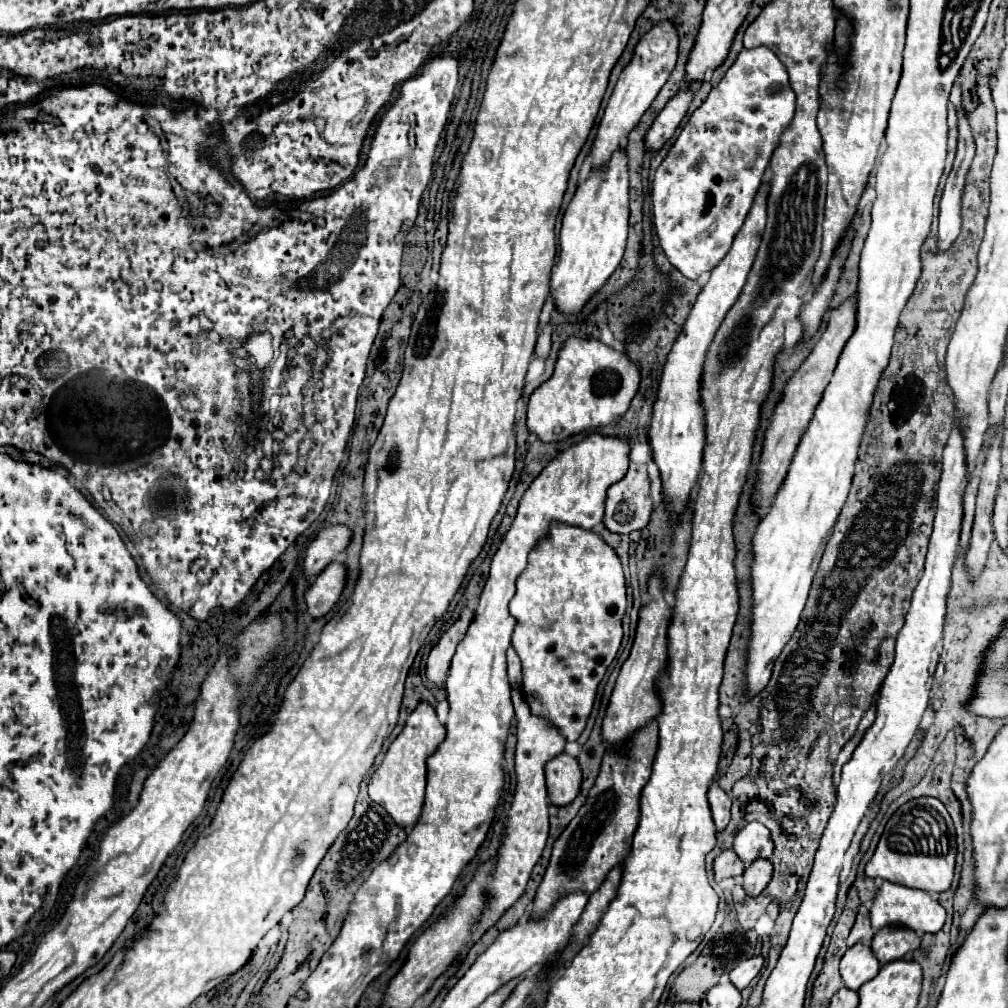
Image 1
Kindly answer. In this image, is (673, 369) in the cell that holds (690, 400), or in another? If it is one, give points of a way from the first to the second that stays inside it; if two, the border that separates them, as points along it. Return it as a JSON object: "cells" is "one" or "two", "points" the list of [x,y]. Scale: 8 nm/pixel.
{"cells":"one","points":[[681,385]]}

